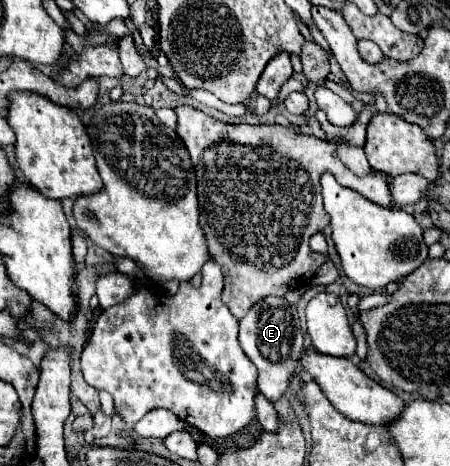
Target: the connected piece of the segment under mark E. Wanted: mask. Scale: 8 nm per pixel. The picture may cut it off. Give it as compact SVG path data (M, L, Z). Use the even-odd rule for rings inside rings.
M266 296L260 302L256 302L238 324L240 324L240 334L238 334L240 348L244 350L244 354L250 358L250 362L258 370L258 390L270 402L274 402L286 392L290 376L304 350L302 346L304 336L300 330L298 312L284 298Z

